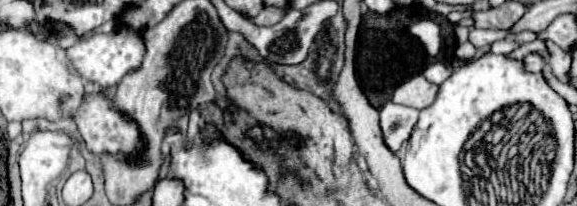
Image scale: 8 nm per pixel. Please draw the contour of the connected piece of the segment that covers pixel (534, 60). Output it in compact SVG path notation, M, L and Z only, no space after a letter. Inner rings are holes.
M529 53L529 55L525 57L525 69L529 69L529 73L541 73L543 63L545 63L543 57L537 55L537 53Z

